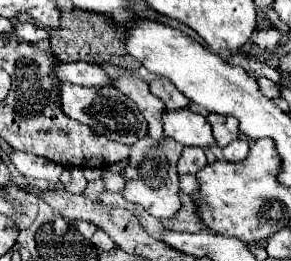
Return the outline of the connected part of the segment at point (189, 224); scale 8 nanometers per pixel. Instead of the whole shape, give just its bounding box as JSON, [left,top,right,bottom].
[163,192,207,232]

